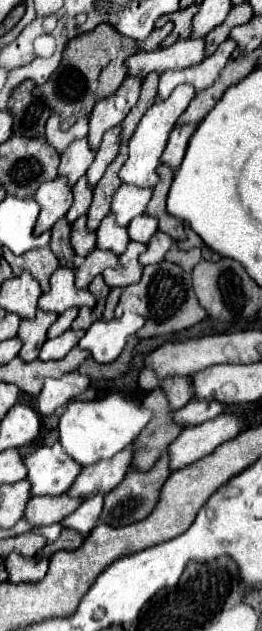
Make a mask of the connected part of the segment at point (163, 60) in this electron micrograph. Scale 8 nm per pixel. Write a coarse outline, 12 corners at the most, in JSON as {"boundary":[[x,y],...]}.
{"boundary":[[204,38],[138,50],[126,60],[130,76],[188,68],[206,58]]}

